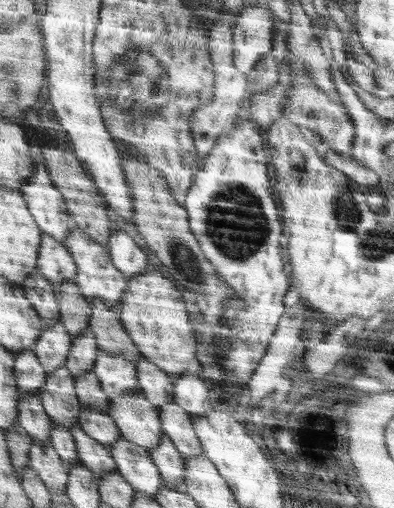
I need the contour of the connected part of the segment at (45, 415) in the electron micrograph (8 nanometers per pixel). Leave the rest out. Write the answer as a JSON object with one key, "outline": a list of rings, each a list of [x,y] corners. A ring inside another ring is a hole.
{"outline":[[[23,394],[20,399],[20,426],[45,447],[52,444],[53,419],[39,394]]]}

